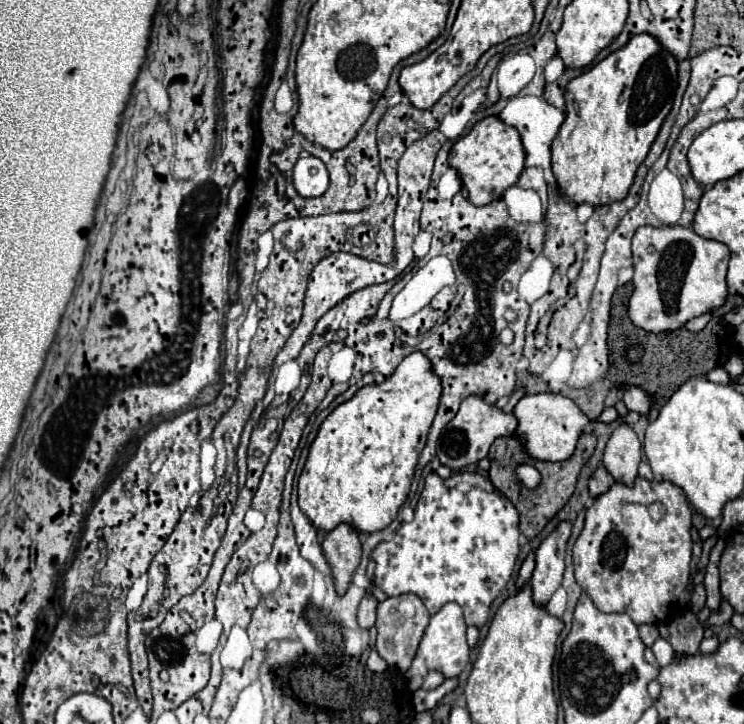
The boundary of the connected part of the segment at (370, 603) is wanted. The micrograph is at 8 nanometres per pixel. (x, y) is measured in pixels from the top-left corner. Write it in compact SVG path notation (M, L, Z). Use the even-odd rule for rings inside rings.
M365 596L361 600L361 606L359 606L359 626L361 628L371 628L375 624L375 608L377 608L377 600L373 596Z

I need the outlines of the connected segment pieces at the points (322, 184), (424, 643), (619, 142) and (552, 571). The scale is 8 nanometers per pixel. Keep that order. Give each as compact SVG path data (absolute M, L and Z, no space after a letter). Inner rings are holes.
M315 156L299 158L293 168L293 184L295 190L305 198L321 196L329 186L329 174L325 164Z
M447 602L437 614L431 616L429 626L425 628L425 634L421 638L421 644L417 648L417 654L411 662L411 668L405 672L405 678L409 682L409 690L419 690L421 682L427 672L437 670L445 678L455 678L463 672L465 664L470 661L471 649L467 646L465 620L461 614L461 608L455 602Z
M649 34L633 36L625 48L609 54L589 72L571 80L565 88L565 122L553 140L551 166L561 194L573 204L603 206L625 198L639 164L645 160L677 88L677 60Z
M561 522L535 552L535 570L531 576L533 602L545 606L553 592L561 586L565 570L565 546L571 534L571 524Z

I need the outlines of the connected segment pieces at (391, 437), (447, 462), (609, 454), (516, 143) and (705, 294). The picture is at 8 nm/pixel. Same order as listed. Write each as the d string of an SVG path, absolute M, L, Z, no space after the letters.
M409 354L383 384L361 388L349 402L337 406L321 424L317 438L309 448L305 468L299 476L299 508L309 522L323 532L331 532L339 524L349 524L359 532L379 532L395 518L407 500L419 454L425 446L427 432L437 412L441 382L433 374L431 362L421 354Z
M469 396L461 402L461 408L455 414L455 418L443 428L437 440L437 458L449 470L459 472L461 468L485 458L493 440L501 436L513 436L515 428L517 428L517 418L513 414L505 414L497 406L485 402L483 396Z
M619 426L605 446L603 464L615 482L631 486L641 462L641 442L629 426Z
M497 116L483 118L477 122L469 134L461 136L449 154L449 166L457 170L463 186L469 192L469 202L475 206L485 206L503 196L503 192L513 186L523 170L525 148L521 136L513 126L507 126Z
M641 226L633 236L633 294L629 298L629 318L635 326L647 330L647 332L673 332L683 328L689 320L719 308L727 300L727 246L717 240L707 240L695 234L693 228L683 226Z

